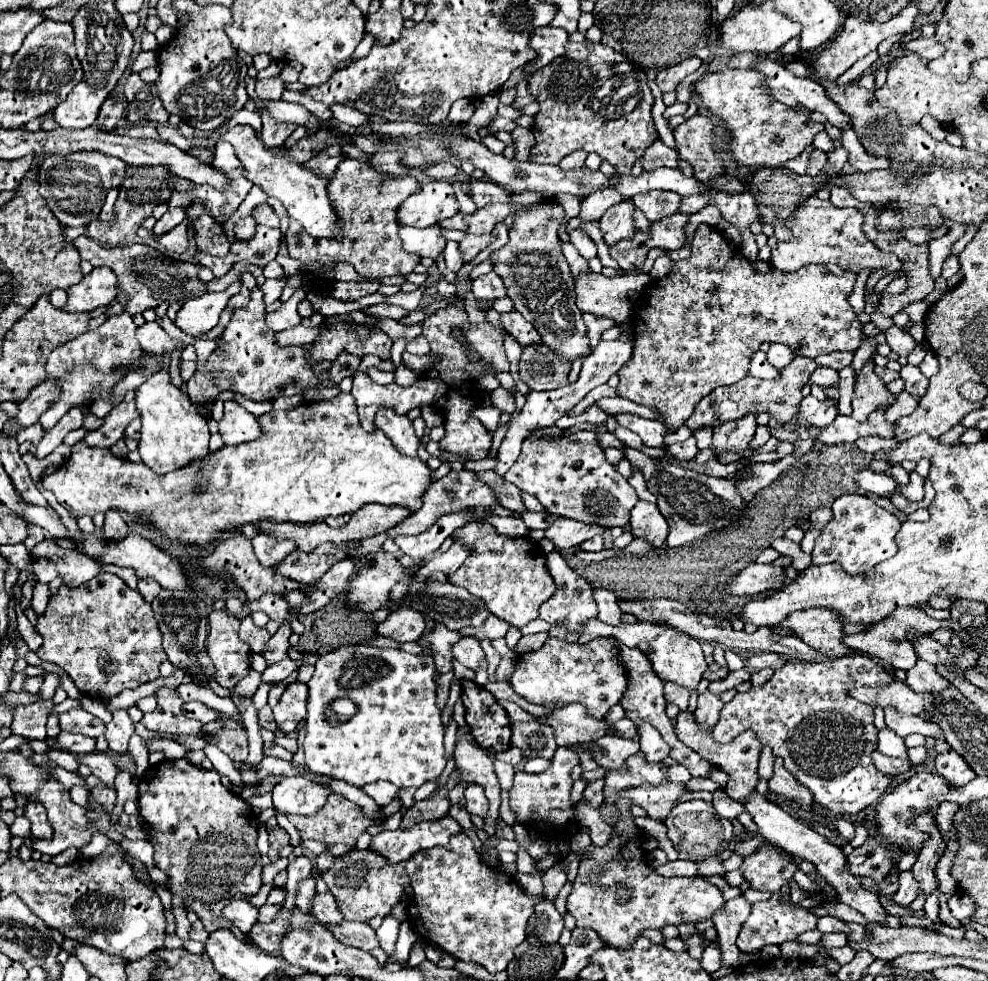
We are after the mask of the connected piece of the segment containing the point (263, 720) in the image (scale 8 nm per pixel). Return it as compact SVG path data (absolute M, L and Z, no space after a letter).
M269 705L259 709L259 725L269 729L269 731L277 731L277 725L275 725L275 719L273 719L273 713L271 713Z

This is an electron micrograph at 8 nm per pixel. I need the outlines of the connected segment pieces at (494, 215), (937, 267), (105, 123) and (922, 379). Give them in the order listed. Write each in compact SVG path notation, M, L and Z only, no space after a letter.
M507 203L487 205L483 209L477 209L473 215L457 213L453 219L445 219L445 223L441 223L441 227L459 229L463 233L473 233L473 235L485 235L485 233L491 233L497 223L505 221L505 217L515 215L519 211L525 211L525 207L513 207Z
M951 227L949 233L941 239L935 239L929 243L929 275L933 279L937 279L941 275L941 267L943 267L943 261L949 257L949 251L951 251L951 245L955 243L957 237L961 237L965 231L961 231L961 227Z
M111 93L111 97L103 103L95 125L101 131L113 131L123 117L125 117L125 99L121 99L121 95Z
M905 365L901 367L899 371L899 377L903 379L905 383L905 391L909 391L915 399L921 399L927 391L927 385L929 385L929 379L919 371L919 367L913 367L913 365Z

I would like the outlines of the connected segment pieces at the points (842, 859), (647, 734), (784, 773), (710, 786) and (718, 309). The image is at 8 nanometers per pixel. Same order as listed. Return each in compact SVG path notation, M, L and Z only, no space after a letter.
M759 793L751 795L749 797L749 803L745 803L745 809L753 815L753 821L759 825L759 833L763 837L767 837L773 845L793 853L795 857L801 857L801 859L807 859L815 865L817 873L825 879L827 885L831 885L839 897L841 903L853 907L855 911L859 911L861 915L865 915L869 921L875 921L875 923L883 923L887 913L883 909L883 905L879 903L879 895L871 889L865 889L859 881L859 877L855 877L851 871L849 871L849 863L847 863L847 857L841 853L841 849L837 845L831 845L827 843L825 837L821 837L817 831L813 831L811 827L799 823L797 819L793 819L791 815L787 815L779 805L775 803L769 803L765 797L761 797Z
M641 723L639 737L641 737L641 753L649 763L659 763L667 757L669 747L665 747L665 741L661 739L661 735L657 735L657 729L653 725Z
M775 759L775 775L769 781L769 789L777 795L795 801L803 811L811 811L813 807L813 795L809 795L809 791L805 791L805 787L801 787L801 783L793 779L793 775L783 767L779 759Z
M692 777L685 786L688 791L708 791L711 793L721 789L721 787L711 779L701 777Z
M701 223L695 231L695 237L693 237L693 243L691 243L691 255L683 261L677 261L673 263L671 271L659 279L659 283L651 283L647 285L641 295L635 299L633 303L633 355L631 359L619 369L619 385L617 385L617 393L619 397L623 399L629 399L633 403L639 403L639 405L645 405L645 407L651 407L659 413L659 421L665 423L669 427L669 431L677 431L691 415L693 415L693 409L695 405L705 397L709 395L713 389L721 387L721 385L733 385L737 381L741 381L747 371L749 371L749 357L759 349L759 345L763 341L777 341L777 343L783 343L787 345L795 357L809 357L809 359L815 359L823 353L831 353L831 351L857 351L861 341L863 341L863 333L861 333L861 323L857 319L857 313L853 311L853 307L849 305L849 295L851 295L851 289L855 285L855 277L853 273L837 267L837 265L809 265L809 267L801 267L793 273L781 273L777 269L769 269L767 273L759 273L757 267L747 261L741 251L731 245L715 227L707 225L707 223Z

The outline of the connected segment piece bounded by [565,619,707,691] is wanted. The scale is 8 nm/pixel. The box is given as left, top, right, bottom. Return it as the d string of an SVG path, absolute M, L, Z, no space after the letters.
M589 619L583 627L581 633L573 633L569 631L567 633L567 641L573 641L573 643L589 643L597 637L615 637L619 639L623 645L627 647L635 647L637 643L641 643L643 639L649 641L649 645L653 647L653 653L649 655L651 657L651 665L653 665L653 673L663 679L663 681L671 681L675 685L681 685L689 691L697 689L701 677L703 677L703 671L707 669L707 663L705 663L705 657L701 653L701 645L697 639L689 639L689 635L681 635L681 631L673 631L673 627L663 627L663 623L635 623L635 625L619 625L619 627L613 627L613 625L607 625L599 619Z

